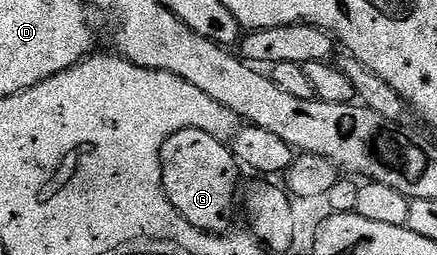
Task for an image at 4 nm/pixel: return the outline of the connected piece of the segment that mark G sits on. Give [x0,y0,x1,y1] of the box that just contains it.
[161,130,241,234]

